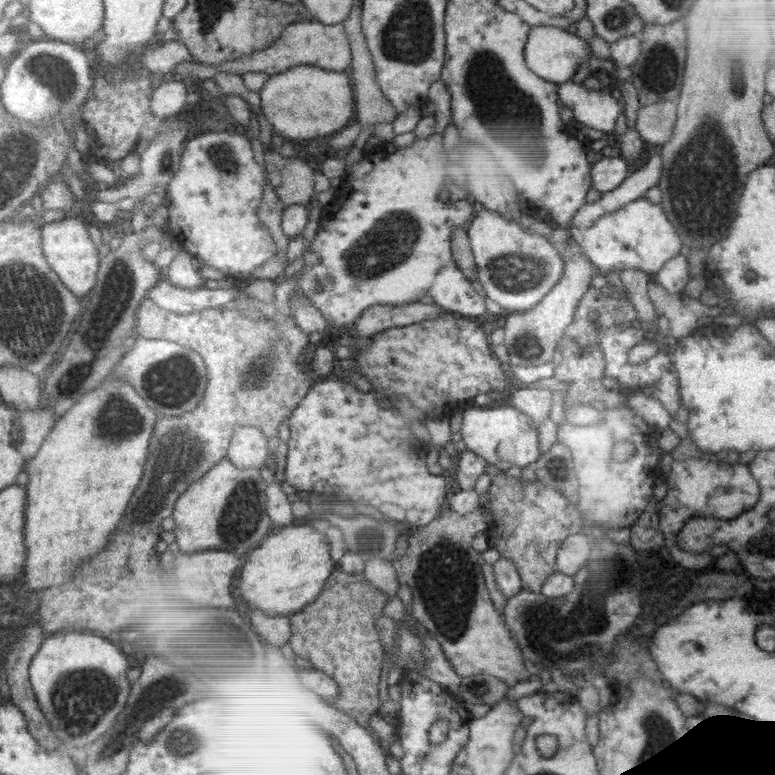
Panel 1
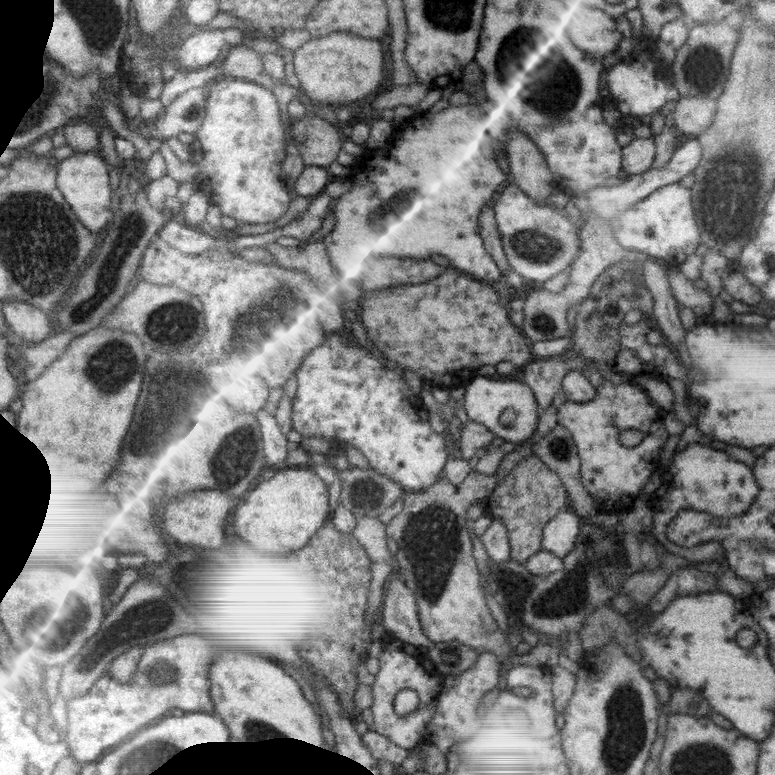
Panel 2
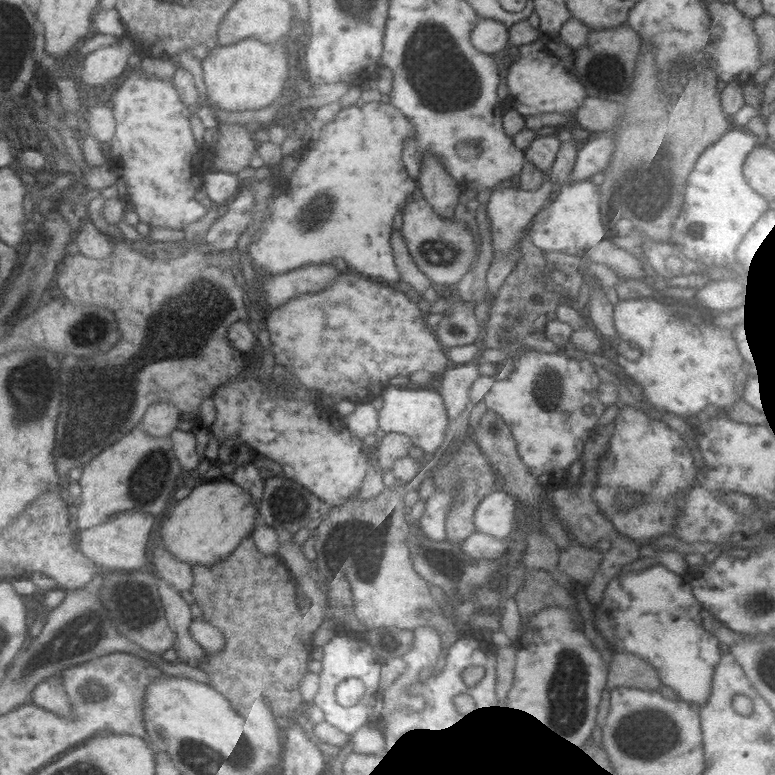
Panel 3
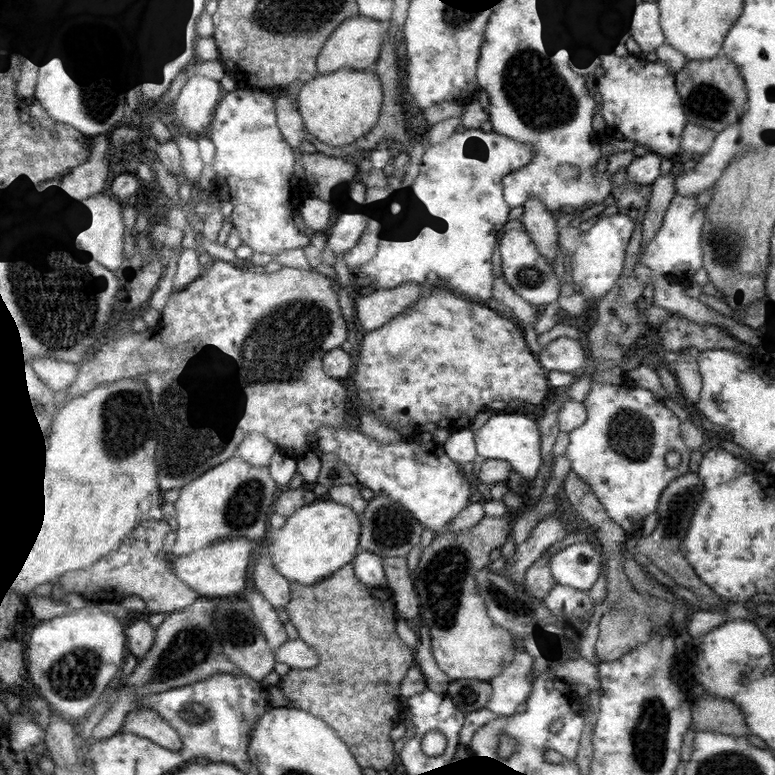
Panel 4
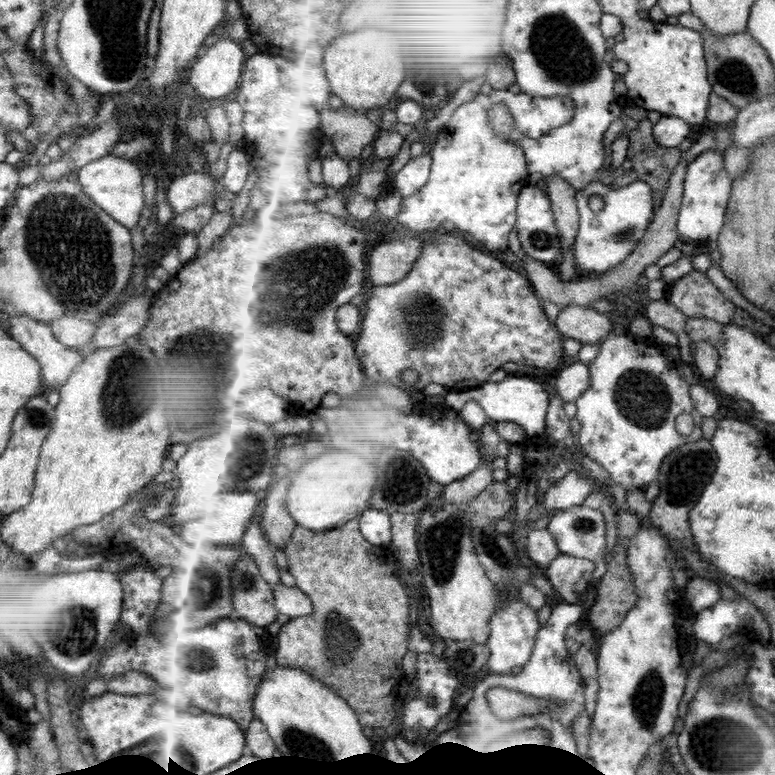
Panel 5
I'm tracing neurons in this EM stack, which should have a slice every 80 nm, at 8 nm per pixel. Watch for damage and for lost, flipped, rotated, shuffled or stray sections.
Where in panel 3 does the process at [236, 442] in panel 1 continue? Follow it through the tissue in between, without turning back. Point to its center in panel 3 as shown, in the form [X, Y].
[161, 421]

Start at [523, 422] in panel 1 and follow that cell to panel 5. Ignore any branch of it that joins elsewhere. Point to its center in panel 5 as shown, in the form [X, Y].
[519, 400]

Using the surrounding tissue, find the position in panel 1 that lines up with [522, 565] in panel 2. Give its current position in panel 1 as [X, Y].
[536, 591]

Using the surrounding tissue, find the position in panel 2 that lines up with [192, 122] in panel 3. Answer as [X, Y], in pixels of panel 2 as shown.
[280, 116]

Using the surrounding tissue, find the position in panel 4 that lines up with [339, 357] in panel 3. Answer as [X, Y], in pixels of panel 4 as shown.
[438, 381]

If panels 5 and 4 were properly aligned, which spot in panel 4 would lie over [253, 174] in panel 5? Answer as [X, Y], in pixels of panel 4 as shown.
[233, 212]

